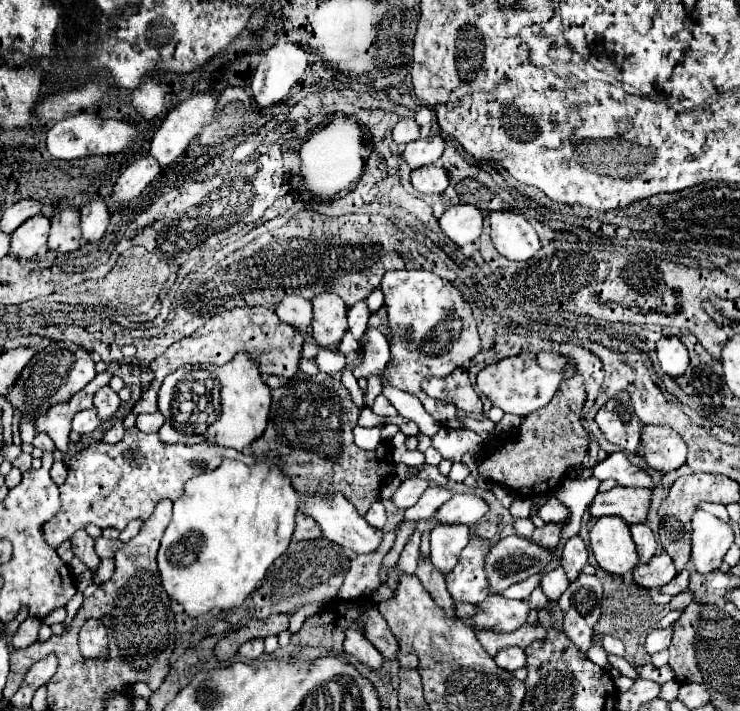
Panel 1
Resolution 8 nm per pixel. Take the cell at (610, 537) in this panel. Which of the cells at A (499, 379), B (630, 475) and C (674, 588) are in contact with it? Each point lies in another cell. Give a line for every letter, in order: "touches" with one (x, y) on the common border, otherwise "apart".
A: apart
B: apart
C: apart

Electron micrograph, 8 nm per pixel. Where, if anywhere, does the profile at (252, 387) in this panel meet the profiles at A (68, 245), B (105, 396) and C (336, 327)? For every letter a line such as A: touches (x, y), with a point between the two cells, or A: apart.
A: apart
B: apart
C: apart

